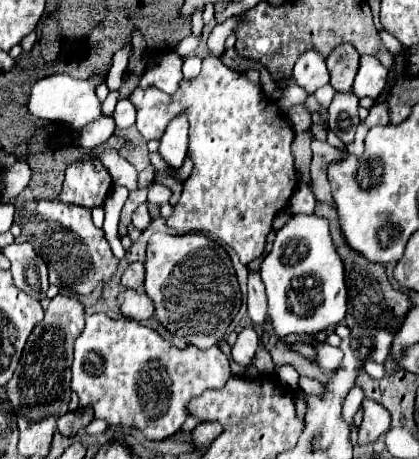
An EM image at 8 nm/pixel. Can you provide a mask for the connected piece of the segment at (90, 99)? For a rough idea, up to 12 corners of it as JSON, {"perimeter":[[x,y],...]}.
{"perimeter":[[66,73],[36,81],[28,111],[78,131],[100,117],[94,87]]}

